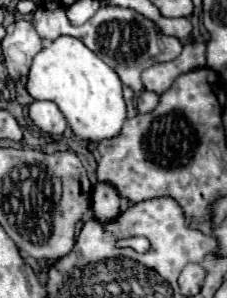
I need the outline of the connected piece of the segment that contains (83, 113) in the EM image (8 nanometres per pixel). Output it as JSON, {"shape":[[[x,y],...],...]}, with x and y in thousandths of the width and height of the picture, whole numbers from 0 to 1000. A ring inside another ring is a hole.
{"shape":[[[260,124],[154,185],[119,252],[119,305],[145,332],[233,339],[348,466],[436,480],[533,446],[551,406],[542,279],[463,205],[330,124]]]}

